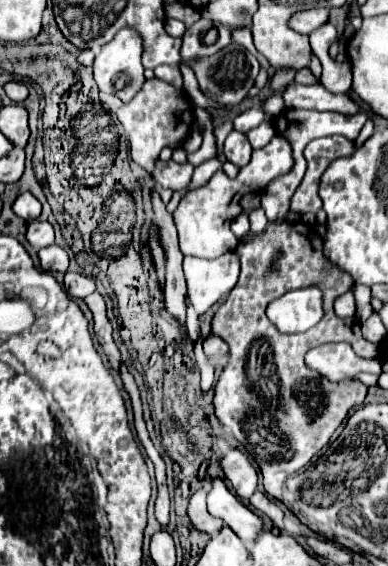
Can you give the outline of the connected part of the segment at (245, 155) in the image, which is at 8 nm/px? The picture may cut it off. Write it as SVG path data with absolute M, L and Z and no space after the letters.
M231 131L223 143L223 155L227 157L227 161L231 161L237 167L243 167L249 163L251 159L251 151L253 147L247 141L247 135L241 131Z

